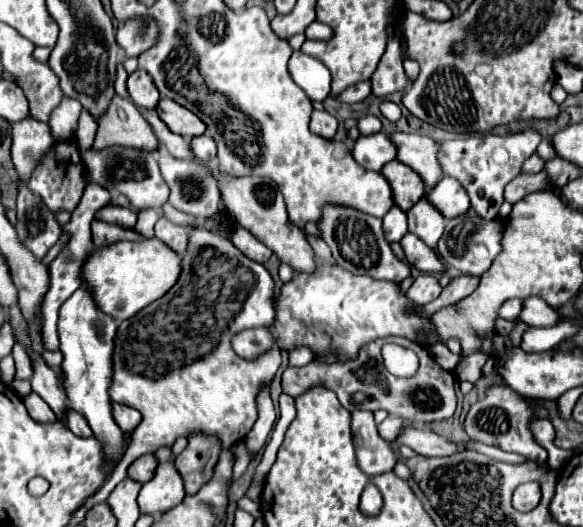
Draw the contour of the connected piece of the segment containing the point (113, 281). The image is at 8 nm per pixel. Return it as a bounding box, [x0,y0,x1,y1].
[83,237,181,321]

